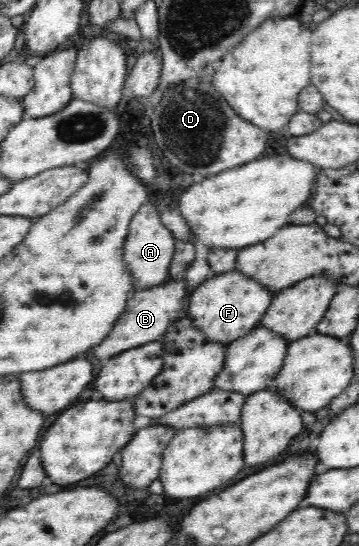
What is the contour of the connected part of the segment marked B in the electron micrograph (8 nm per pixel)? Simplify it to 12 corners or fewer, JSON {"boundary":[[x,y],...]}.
{"boundary":[[183,279],[133,290],[99,361],[161,342],[187,312]]}

